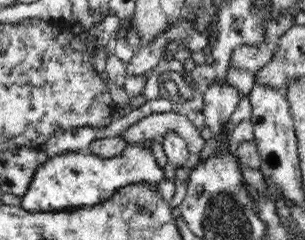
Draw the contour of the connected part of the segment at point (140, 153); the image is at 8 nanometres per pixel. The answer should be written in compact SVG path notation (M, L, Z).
M142 141L127 145L119 155L108 158L81 152L64 152L50 157L36 169L28 191L21 196L21 207L28 212L78 210L97 206L132 184L156 185L165 177L164 169L158 165L150 149L152 143Z

